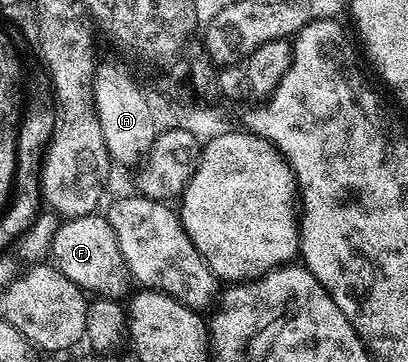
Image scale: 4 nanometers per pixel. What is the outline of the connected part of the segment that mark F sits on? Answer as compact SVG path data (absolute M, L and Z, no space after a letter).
M103 214L64 219L51 237L51 253L51 262L63 275L70 277L70 281L74 281L74 285L78 285L81 291L96 291L92 293L105 299L118 300L123 300L129 294L130 274L127 263L119 248L118 237Z

